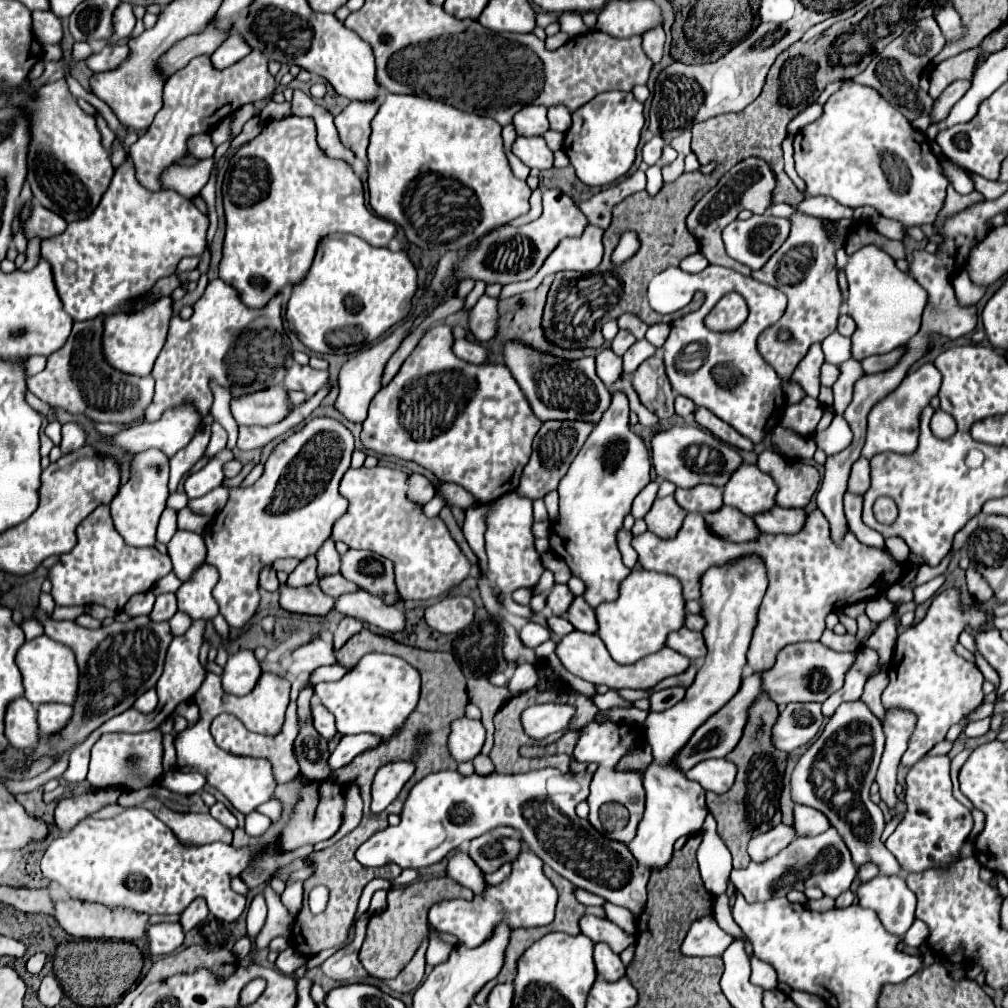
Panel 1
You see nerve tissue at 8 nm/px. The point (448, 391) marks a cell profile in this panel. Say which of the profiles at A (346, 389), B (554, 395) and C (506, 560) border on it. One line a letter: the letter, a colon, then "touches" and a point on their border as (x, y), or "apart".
A: touches (369, 404)
B: touches (523, 394)
C: touches (503, 495)

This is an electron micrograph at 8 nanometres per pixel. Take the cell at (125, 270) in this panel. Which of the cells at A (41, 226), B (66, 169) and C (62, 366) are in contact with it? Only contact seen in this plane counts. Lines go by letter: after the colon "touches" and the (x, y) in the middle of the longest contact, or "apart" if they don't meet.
A: touches (56, 235)
B: touches (99, 200)
C: touches (92, 317)

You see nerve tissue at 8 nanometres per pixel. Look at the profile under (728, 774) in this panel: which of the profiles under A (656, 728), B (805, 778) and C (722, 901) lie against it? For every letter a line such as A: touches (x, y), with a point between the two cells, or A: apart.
A: touches (695, 781)
B: apart
C: apart

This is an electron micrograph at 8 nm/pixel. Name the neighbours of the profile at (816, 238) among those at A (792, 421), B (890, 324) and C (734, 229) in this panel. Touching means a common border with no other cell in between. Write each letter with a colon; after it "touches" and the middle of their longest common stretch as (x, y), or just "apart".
A: touches (797, 402)
B: touches (835, 260)
C: touches (789, 232)

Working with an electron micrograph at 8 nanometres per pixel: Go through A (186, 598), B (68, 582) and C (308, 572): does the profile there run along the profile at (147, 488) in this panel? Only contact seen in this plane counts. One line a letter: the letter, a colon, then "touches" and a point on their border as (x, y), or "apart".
A: apart
B: touches (121, 535)
C: apart

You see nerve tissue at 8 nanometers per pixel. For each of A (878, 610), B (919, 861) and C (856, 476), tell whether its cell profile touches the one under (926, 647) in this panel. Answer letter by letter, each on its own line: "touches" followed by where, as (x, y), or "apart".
A: apart
B: touches (919, 760)
C: apart

